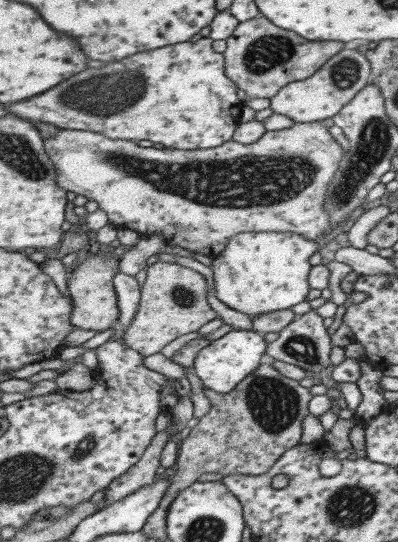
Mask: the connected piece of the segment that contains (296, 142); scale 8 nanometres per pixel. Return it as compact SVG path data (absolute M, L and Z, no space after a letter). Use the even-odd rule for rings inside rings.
M320 121L311 123L297 123L293 126L279 131L264 131L263 135L253 143L242 144L235 140L227 140L217 147L198 150L177 150L173 148L153 148L137 146L135 141L130 139L109 139L101 133L93 131L79 130L58 130L51 137L44 140L44 151L49 156L56 171L56 184L61 190L72 191L76 195L82 195L87 200L97 202L98 208L105 213L107 222L113 223L117 228L127 228L142 236L158 233L168 245L175 245L187 251L200 253L205 257L215 257L226 248L230 237L236 233L244 231L288 231L289 233L299 233L305 239L315 239L318 235L323 235L324 229L328 228L328 217L326 211L322 209L322 199L324 191L331 176L335 173L339 160L343 155L343 150L327 131L328 128L321 126Z

